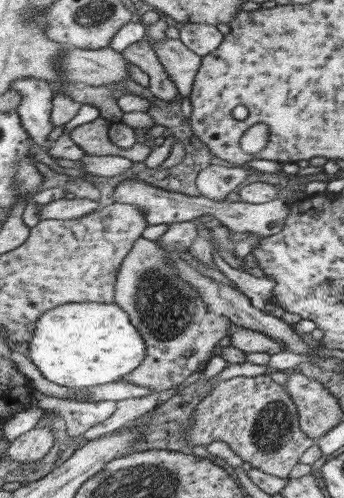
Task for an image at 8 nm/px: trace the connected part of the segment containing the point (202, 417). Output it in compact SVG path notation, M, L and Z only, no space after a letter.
M269 375L237 376L219 382L197 406L192 429L182 435L185 449L197 451L200 446L223 441L243 462L289 480L299 456L313 444L313 438L308 438L297 424L295 406L287 387L277 384Z

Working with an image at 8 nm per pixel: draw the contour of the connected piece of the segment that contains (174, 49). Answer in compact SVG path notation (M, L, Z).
M180 38L149 41L157 51L159 60L163 61L167 73L178 86L180 95L190 99L193 84L202 68L202 57L193 52Z

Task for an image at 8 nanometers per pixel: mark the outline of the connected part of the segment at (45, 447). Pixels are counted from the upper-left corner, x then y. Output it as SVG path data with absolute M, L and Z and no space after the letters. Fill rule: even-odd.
M32 428L10 443L1 458L25 464L40 462L51 452L53 440L51 428Z

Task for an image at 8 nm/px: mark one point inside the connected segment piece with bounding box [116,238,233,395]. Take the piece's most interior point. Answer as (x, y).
(181, 332)

